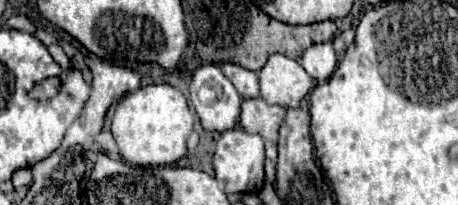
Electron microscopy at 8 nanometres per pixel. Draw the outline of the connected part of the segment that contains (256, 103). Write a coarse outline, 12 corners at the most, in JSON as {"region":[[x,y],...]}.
{"region":[[242,100],[240,124],[266,144],[266,182],[276,180],[278,126],[286,108]]}

